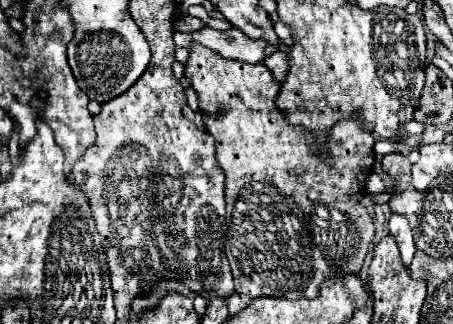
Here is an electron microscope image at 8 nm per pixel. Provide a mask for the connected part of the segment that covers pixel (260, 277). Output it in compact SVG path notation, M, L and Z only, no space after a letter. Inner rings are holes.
M192 45L192 53L186 63L186 79L190 79L190 85L200 95L200 109L208 113L204 115L204 125L206 131L216 139L216 161L226 173L226 257L232 267L236 293L246 301L256 299L258 295L274 295L284 299L314 297L318 295L326 277L348 273L358 275L374 239L374 221L360 203L362 195L366 193L366 179L374 167L374 135L362 131L362 123L356 119L342 119L332 129L332 161L322 163L310 151L306 135L300 129L292 129L284 115L274 113L280 83L272 77L266 65L230 61L202 45ZM222 105L226 107L226 113L216 117L216 111ZM320 173L334 177L324 177L324 181L318 181Z

